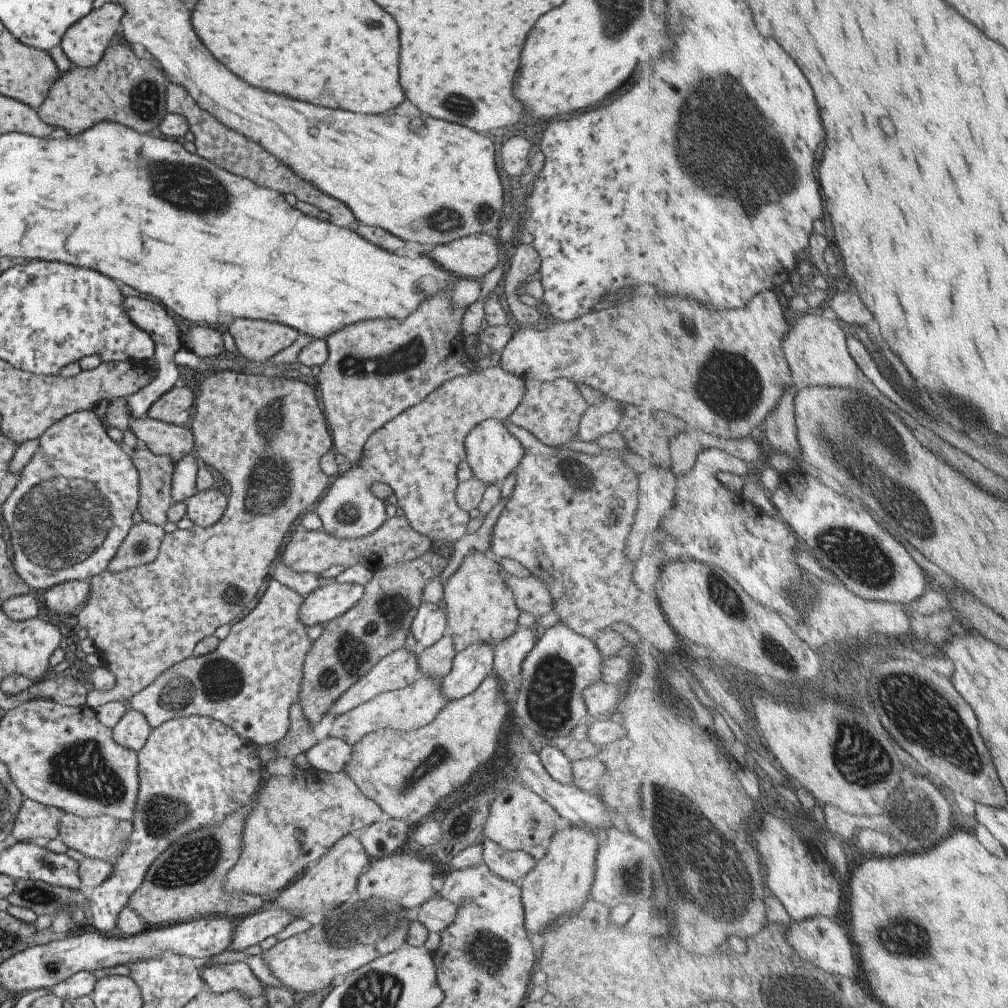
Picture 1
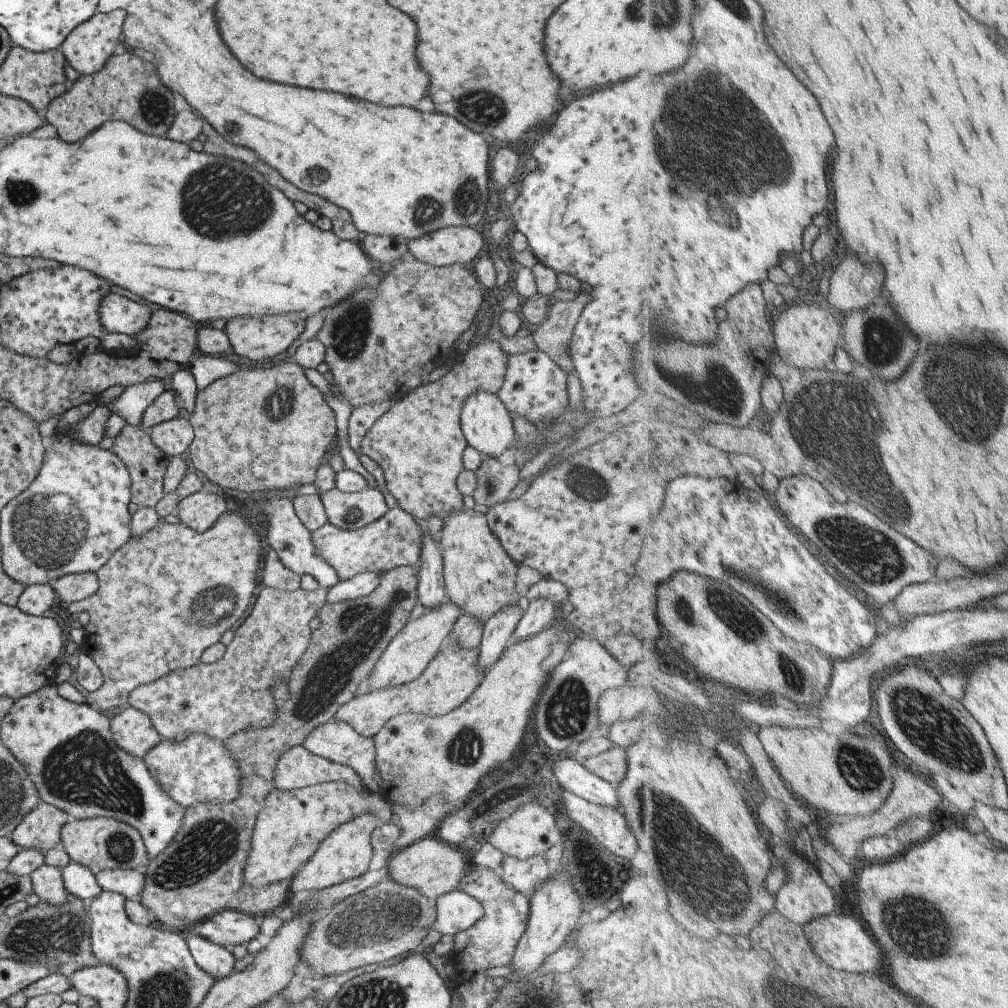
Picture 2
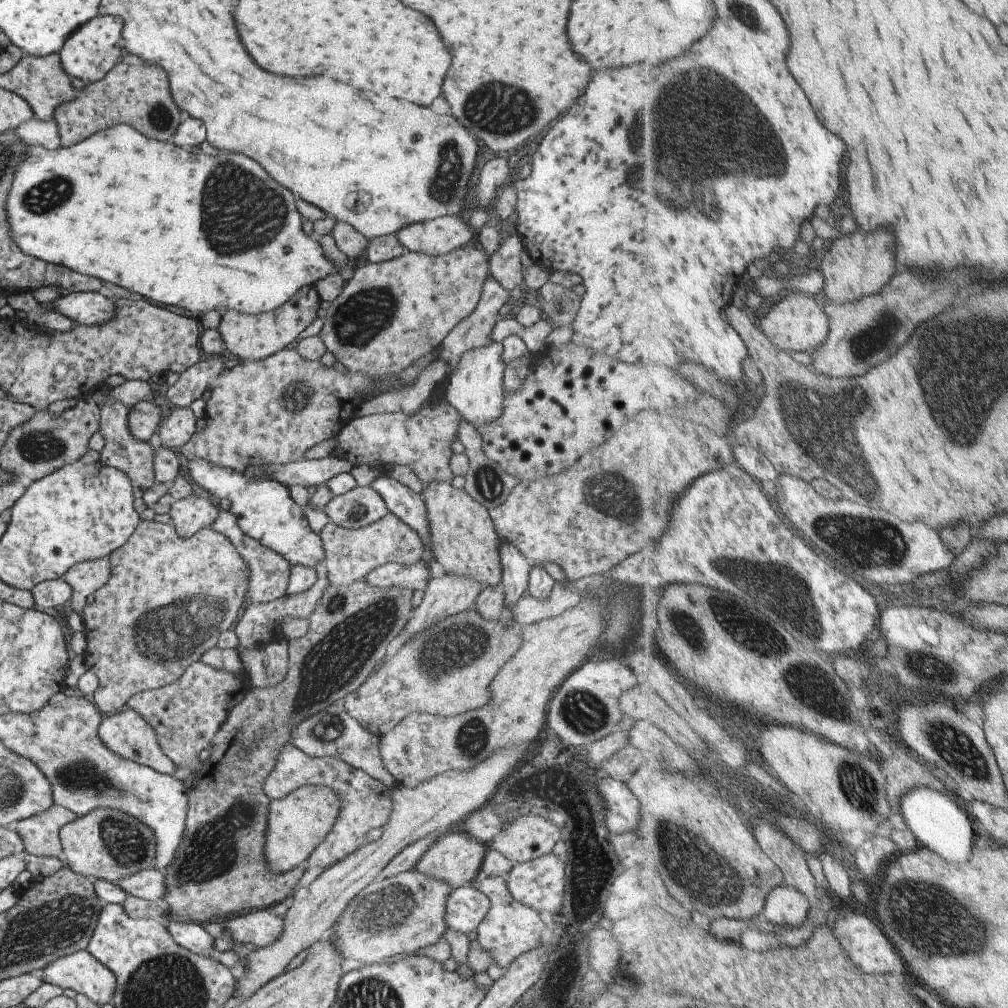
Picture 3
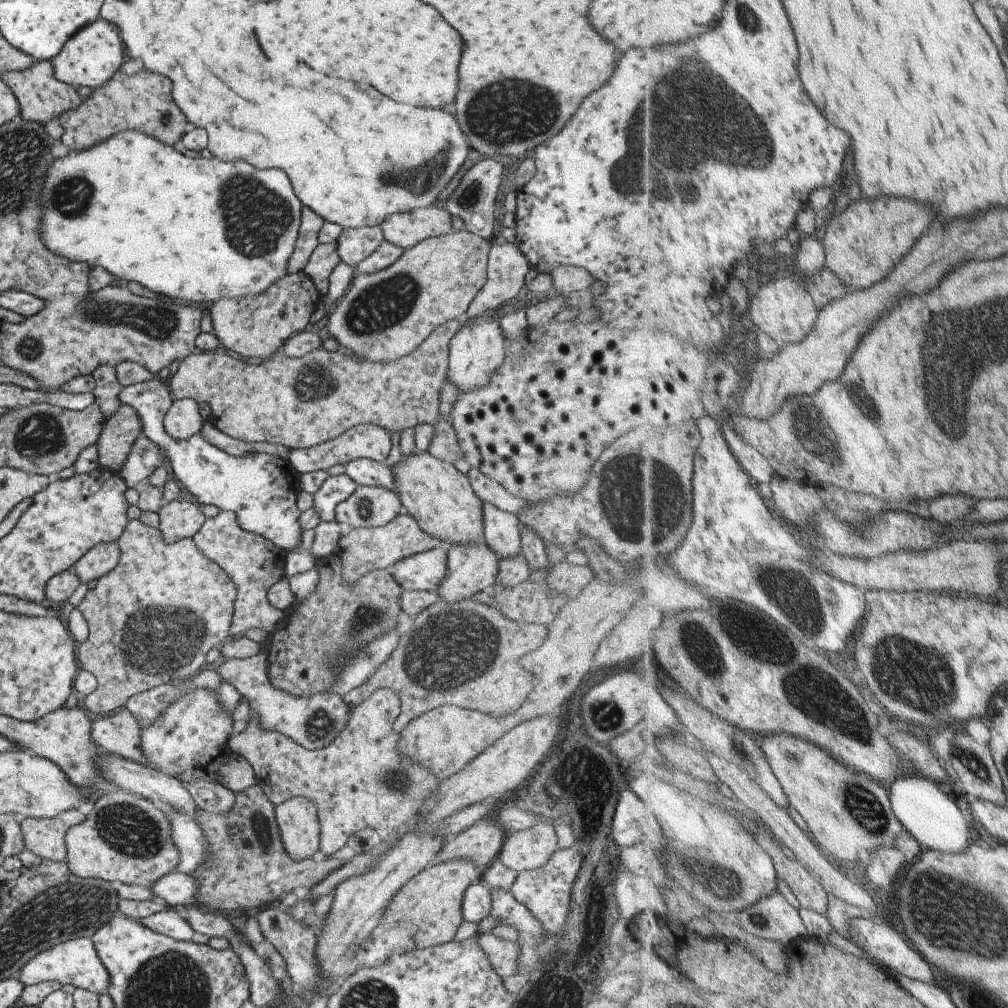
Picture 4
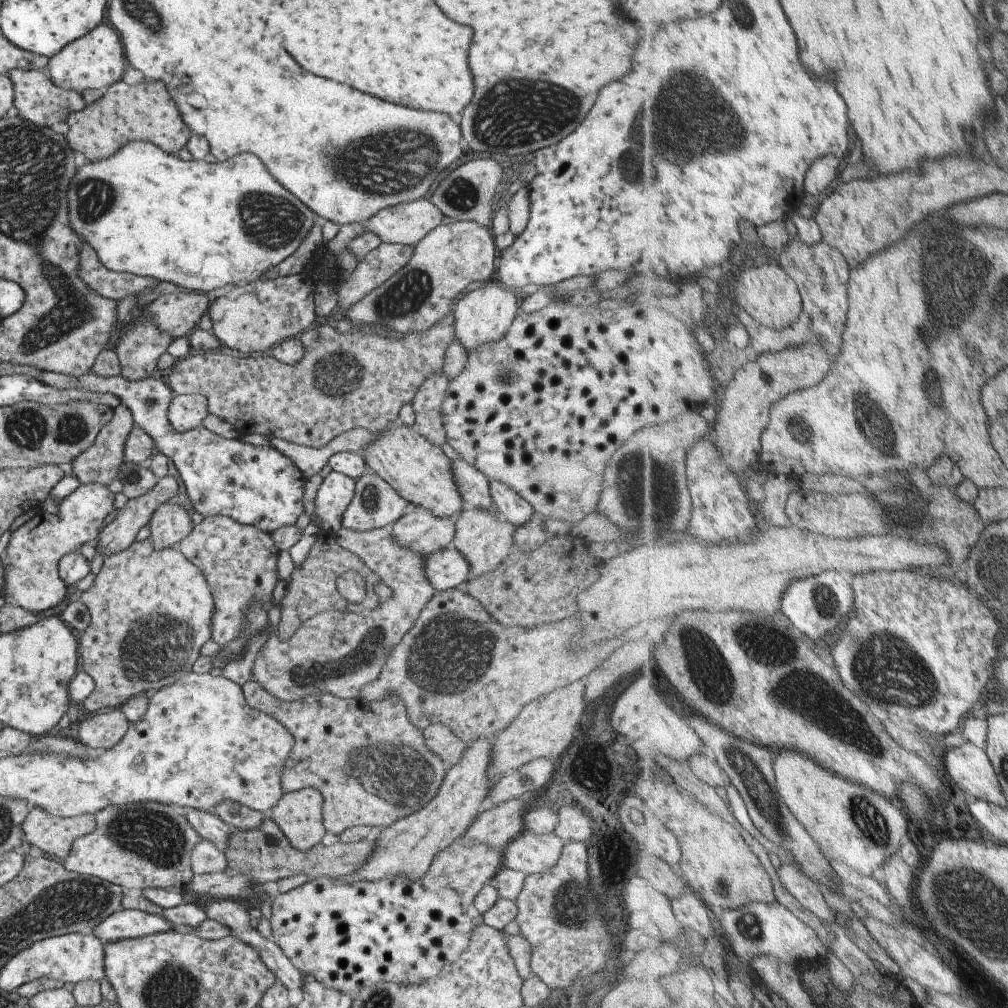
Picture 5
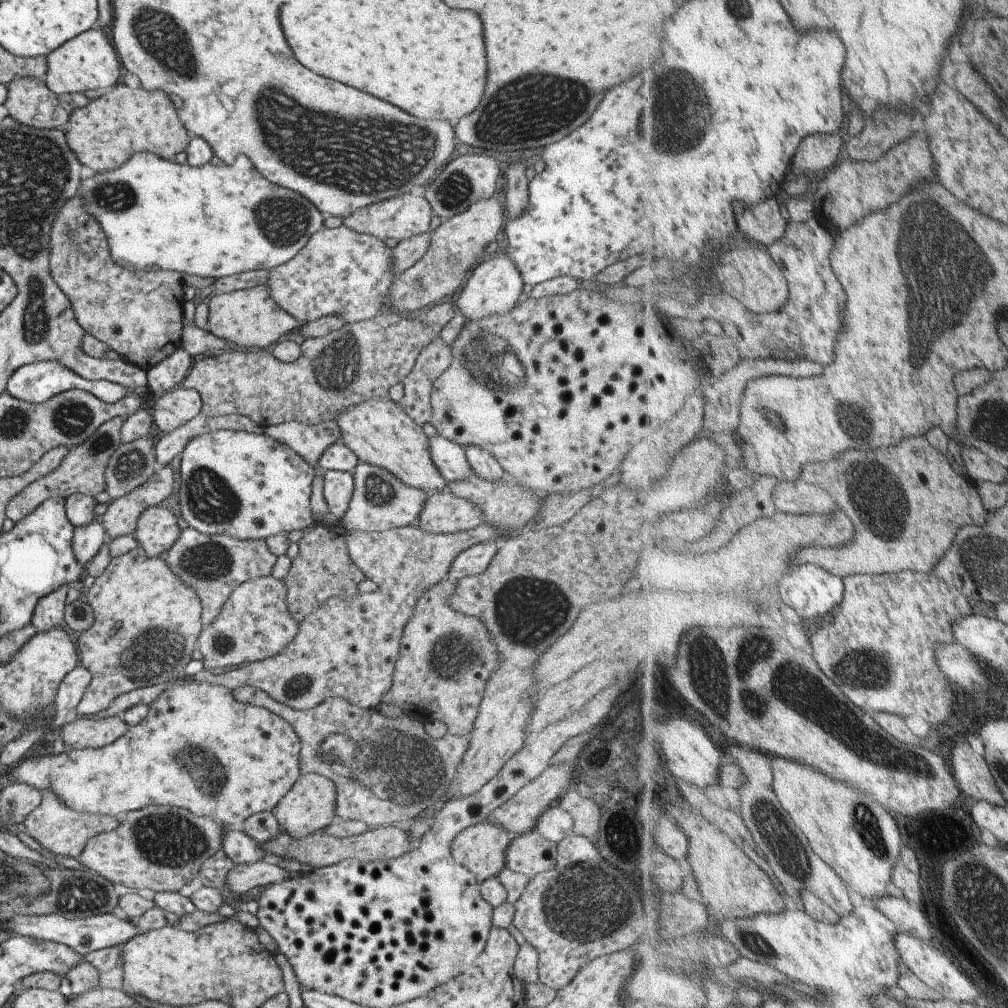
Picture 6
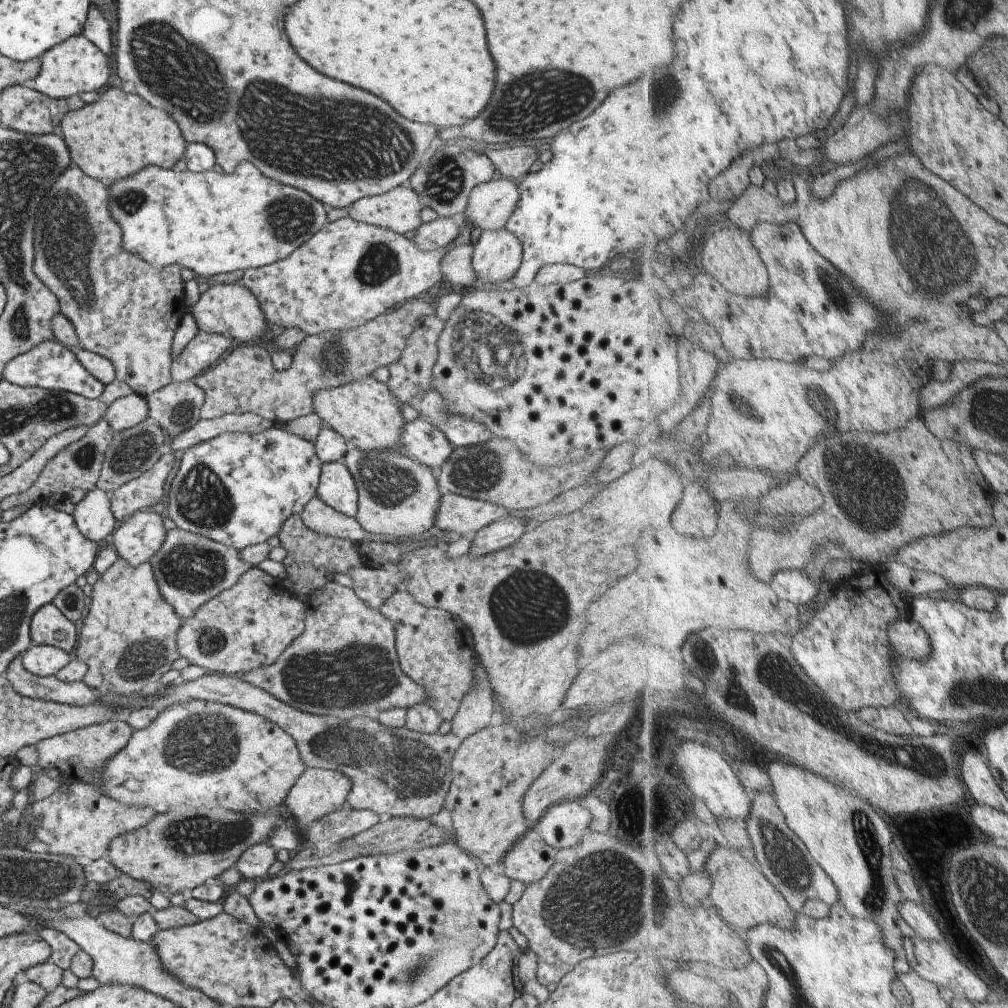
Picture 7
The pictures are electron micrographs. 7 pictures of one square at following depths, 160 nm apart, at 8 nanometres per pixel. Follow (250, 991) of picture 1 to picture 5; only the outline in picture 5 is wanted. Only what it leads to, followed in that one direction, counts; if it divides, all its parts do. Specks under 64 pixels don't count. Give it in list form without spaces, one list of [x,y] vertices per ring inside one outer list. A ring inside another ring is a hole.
[[[120,908],[99,922],[91,933],[97,935],[102,944],[105,945],[107,941],[152,935],[171,930],[171,923],[165,921],[161,915]]]

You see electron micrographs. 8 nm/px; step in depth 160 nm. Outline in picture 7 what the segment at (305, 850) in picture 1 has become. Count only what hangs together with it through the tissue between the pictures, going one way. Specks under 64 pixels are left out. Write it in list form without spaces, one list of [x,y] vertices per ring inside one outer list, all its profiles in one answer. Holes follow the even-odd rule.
[[[304,767],[299,778],[286,792],[284,804],[293,818],[294,825],[299,828],[307,828],[314,820],[323,815],[339,810],[345,802],[345,797],[350,789],[349,779],[332,769],[320,769]]]

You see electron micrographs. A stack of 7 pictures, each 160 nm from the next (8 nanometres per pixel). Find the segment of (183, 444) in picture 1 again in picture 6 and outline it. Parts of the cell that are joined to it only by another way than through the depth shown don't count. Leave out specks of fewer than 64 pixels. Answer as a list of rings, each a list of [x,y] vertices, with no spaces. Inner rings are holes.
[[[181,386],[174,387],[159,396],[149,410],[153,428],[158,433],[171,432],[197,415],[201,415],[201,405],[196,390],[184,389]]]

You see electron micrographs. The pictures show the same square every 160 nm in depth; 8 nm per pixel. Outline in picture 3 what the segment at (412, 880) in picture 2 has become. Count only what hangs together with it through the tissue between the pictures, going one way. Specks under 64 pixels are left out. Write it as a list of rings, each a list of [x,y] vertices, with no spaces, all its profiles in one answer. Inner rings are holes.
[[[445,832],[440,838],[434,840],[428,849],[425,849],[412,870],[427,878],[443,881],[452,891],[461,887],[465,882],[472,883],[475,880],[486,848],[487,845],[469,838],[465,832],[455,832],[455,834]]]

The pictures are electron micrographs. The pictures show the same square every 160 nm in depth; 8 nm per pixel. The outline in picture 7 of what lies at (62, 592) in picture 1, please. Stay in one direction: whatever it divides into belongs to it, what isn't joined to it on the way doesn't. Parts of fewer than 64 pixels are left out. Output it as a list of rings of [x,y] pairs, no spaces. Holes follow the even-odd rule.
[[[171,453],[162,455],[146,473],[122,484],[109,495],[110,511],[117,525],[135,511],[144,510],[160,500],[173,464],[175,460]]]

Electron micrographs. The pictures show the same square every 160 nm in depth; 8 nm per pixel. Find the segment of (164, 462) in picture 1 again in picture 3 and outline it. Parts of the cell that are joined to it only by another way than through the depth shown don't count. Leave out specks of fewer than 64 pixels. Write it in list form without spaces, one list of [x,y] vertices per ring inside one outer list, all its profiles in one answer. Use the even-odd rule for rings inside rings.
[[[106,386],[91,394],[91,398],[100,408],[98,432],[104,438],[103,448],[100,450],[100,463],[115,467],[123,471],[129,479],[133,498],[142,498],[142,494],[155,484],[153,466],[154,448],[147,441],[133,438],[127,424],[128,411],[119,402],[106,398]]]

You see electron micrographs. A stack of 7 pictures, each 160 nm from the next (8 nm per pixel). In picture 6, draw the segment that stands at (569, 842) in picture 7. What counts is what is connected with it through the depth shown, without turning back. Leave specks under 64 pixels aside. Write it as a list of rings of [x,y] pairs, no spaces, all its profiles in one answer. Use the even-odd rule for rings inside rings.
[[[557,804],[548,806],[543,810],[534,824],[534,829],[545,840],[556,844],[567,834],[571,834],[571,827],[572,818]]]

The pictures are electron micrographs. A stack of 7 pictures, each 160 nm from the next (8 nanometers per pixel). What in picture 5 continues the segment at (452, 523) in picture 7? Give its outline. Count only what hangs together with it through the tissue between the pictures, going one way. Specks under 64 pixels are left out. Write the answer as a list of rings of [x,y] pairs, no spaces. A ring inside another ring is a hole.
[[[407,503],[403,514],[389,526],[391,541],[416,555],[429,555],[453,542],[454,519],[433,516]]]

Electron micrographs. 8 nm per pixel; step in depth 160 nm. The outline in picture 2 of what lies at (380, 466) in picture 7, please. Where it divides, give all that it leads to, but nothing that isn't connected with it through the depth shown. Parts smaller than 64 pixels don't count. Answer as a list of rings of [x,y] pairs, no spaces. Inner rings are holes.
[[[333,486],[319,495],[326,522],[344,531],[363,528],[388,511],[383,495],[377,489],[346,493]]]

